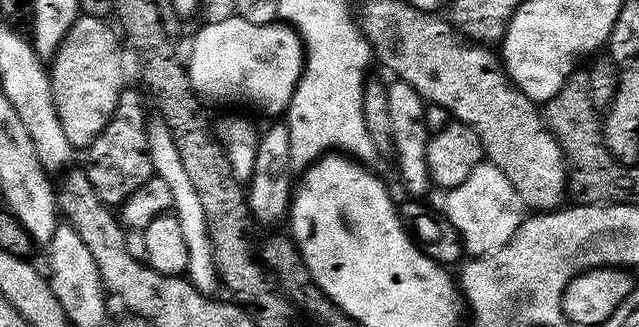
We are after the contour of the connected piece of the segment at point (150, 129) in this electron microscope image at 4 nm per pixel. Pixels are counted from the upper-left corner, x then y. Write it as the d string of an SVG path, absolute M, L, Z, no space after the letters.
M155 118L148 123L147 126L147 149L151 158L151 170L154 175L165 180L169 186L172 195L173 214L177 218L177 222L181 222L181 234L185 237L185 250L189 250L189 262L185 273L190 287L196 288L204 294L214 293L214 288L220 287L219 276L215 272L215 249L211 247L209 242L209 230L205 222L205 210L201 207L201 201L197 198L197 190L193 190L193 182L189 182L189 174L185 174L185 166L181 166L181 154L177 154L177 146L173 142L173 138L169 134L169 130L165 126L165 122Z

